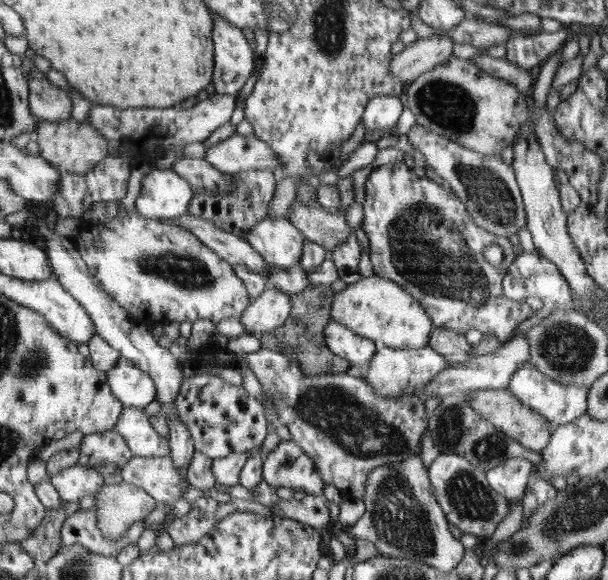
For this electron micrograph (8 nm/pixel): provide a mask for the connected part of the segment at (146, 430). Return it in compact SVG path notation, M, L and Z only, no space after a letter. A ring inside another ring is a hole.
M125 408L116 430L124 436L134 457L166 457L171 454L169 438L153 427L144 409Z

